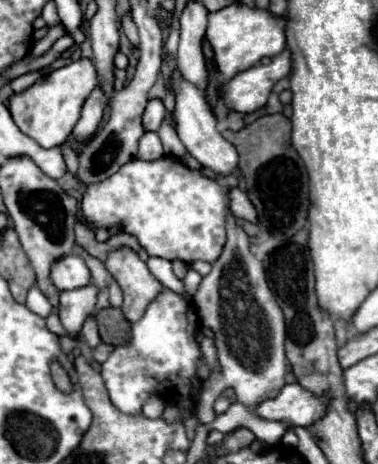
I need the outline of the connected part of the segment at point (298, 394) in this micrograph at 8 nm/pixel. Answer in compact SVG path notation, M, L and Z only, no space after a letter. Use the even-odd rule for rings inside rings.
M286 384L274 398L264 398L254 406L254 416L264 420L310 426L324 414L324 398L308 394L300 384Z

